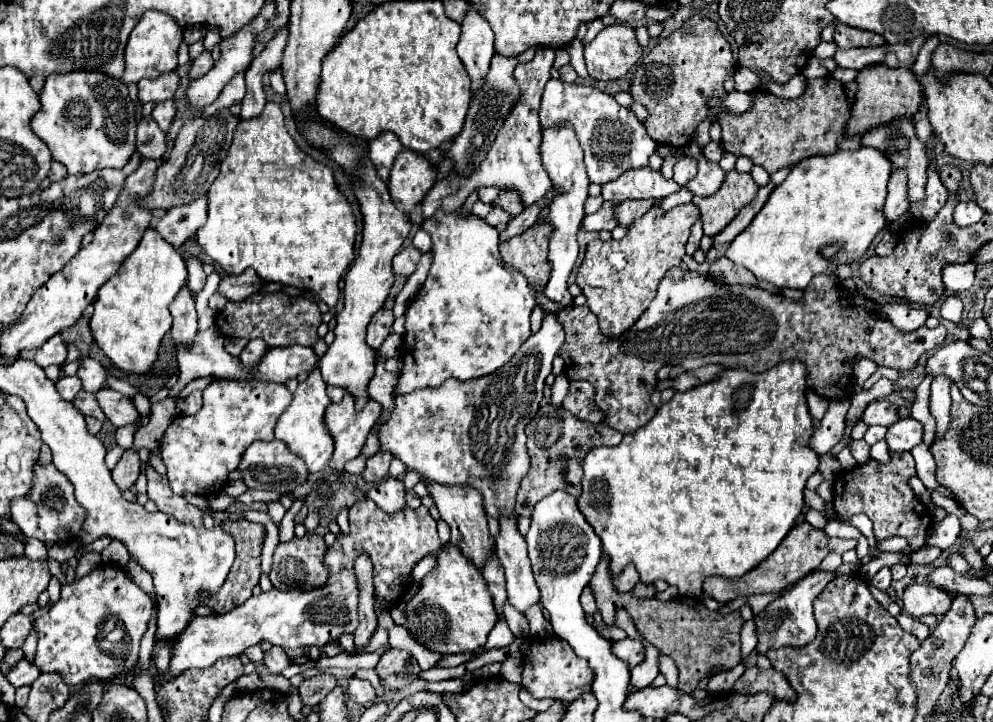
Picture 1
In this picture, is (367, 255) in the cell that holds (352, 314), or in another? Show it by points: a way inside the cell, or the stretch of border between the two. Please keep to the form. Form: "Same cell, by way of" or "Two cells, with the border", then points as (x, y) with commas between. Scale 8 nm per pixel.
Same cell, by way of (365, 285)

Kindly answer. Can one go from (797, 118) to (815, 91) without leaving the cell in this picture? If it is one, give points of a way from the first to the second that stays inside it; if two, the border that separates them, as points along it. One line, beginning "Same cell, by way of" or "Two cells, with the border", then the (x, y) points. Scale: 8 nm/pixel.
Same cell, by way of (813, 101)

